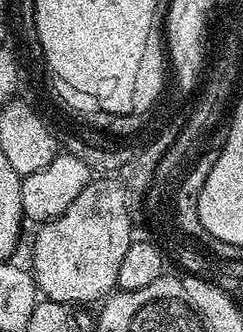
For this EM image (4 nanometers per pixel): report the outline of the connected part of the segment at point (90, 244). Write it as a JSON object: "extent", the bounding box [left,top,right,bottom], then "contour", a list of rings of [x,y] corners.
{"extent":[30,183,128,303],"contour":[[[96,183],[89,187],[76,204],[70,205],[66,213],[43,224],[39,228],[36,240],[32,243],[32,263],[30,270],[35,279],[39,294],[44,299],[53,299],[55,303],[92,303],[103,300],[117,290],[116,278],[122,265],[122,256],[126,254],[128,224],[121,202],[121,191],[112,183]]]}

